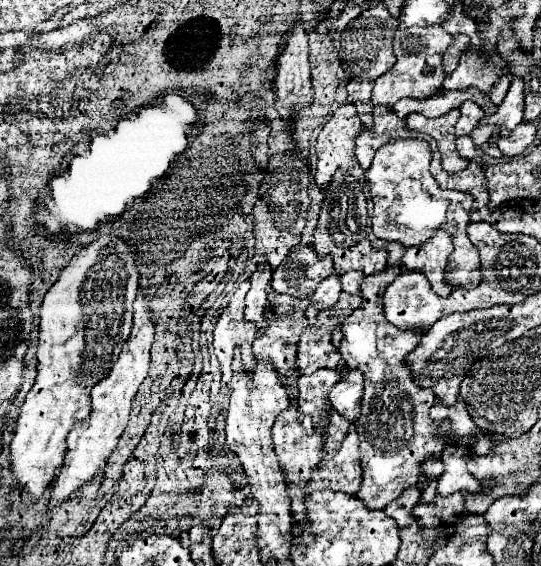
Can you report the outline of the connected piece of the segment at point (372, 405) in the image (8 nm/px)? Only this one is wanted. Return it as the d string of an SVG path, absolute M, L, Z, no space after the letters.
M443 228L435 230L435 234L423 246L407 248L399 264L367 278L367 284L363 284L361 292L361 308L357 308L341 326L343 340L339 352L349 370L359 370L365 376L361 416L357 420L363 482L355 496L363 500L369 510L383 510L391 500L397 500L405 488L417 486L419 480L425 478L421 470L425 460L439 454L447 446L445 436L435 434L435 420L429 416L429 410L435 404L433 392L429 388L415 386L411 374L403 366L407 352L417 346L423 334L415 336L415 332L399 332L399 328L391 328L391 324L387 324L383 316L383 292L399 272L419 270L431 280L435 294L447 296L453 290L453 286L445 282L445 268L451 254L453 240Z

